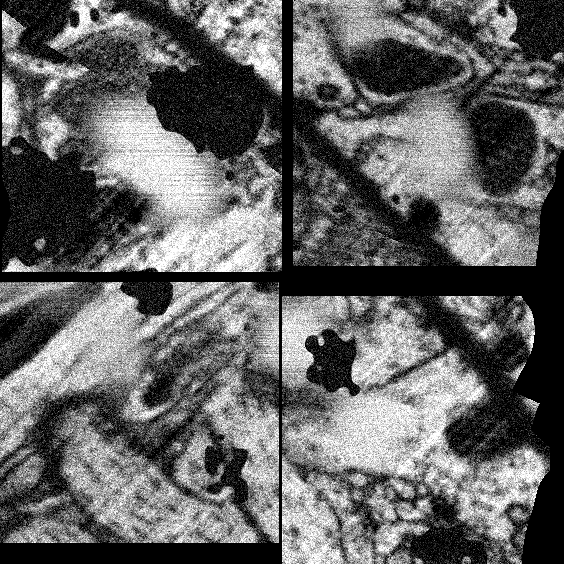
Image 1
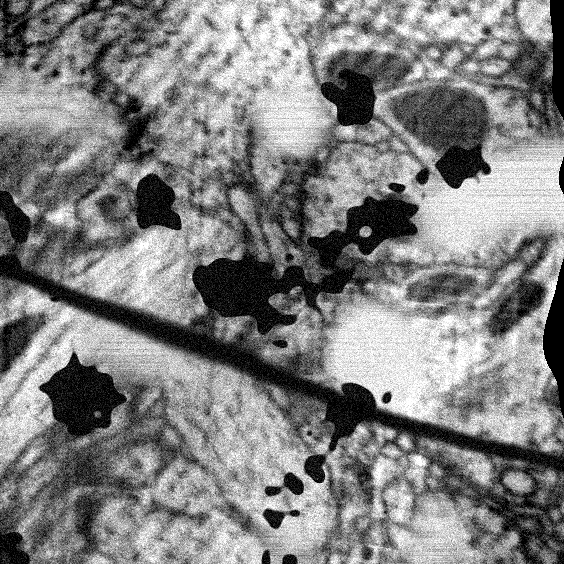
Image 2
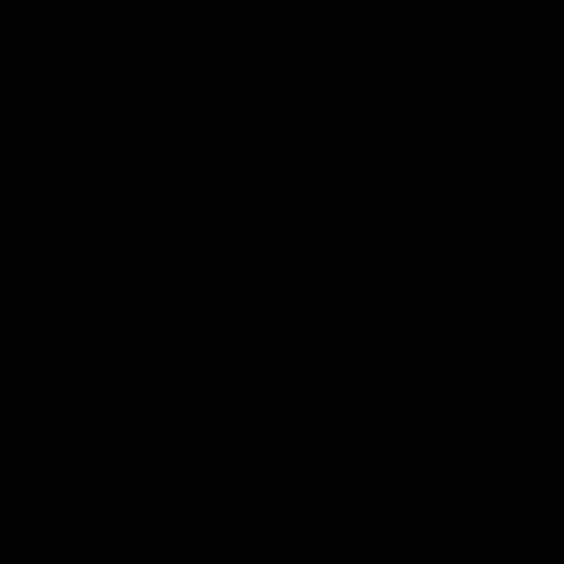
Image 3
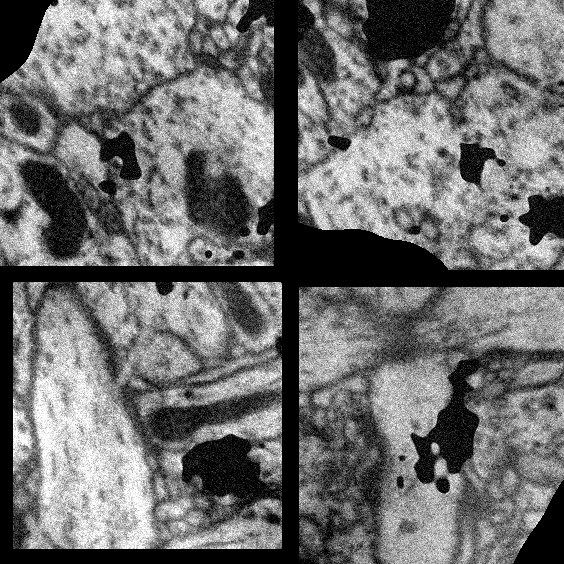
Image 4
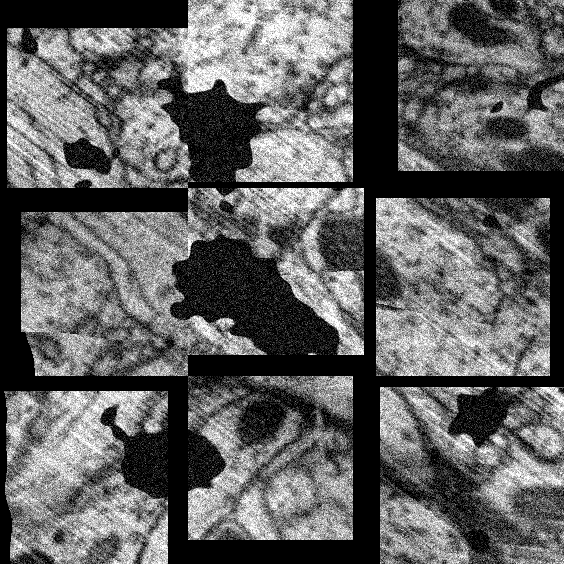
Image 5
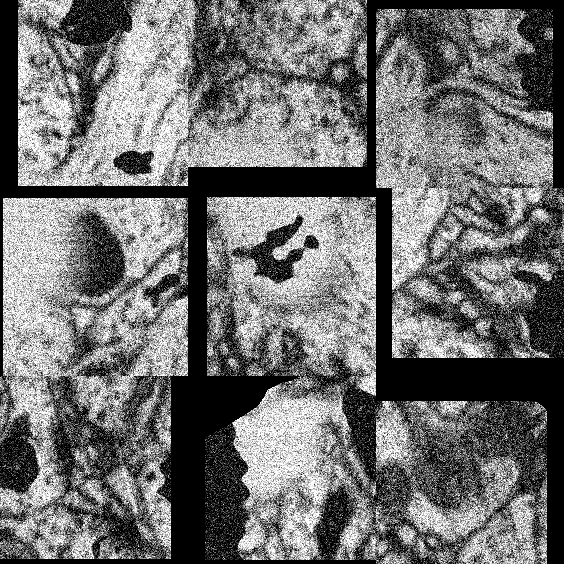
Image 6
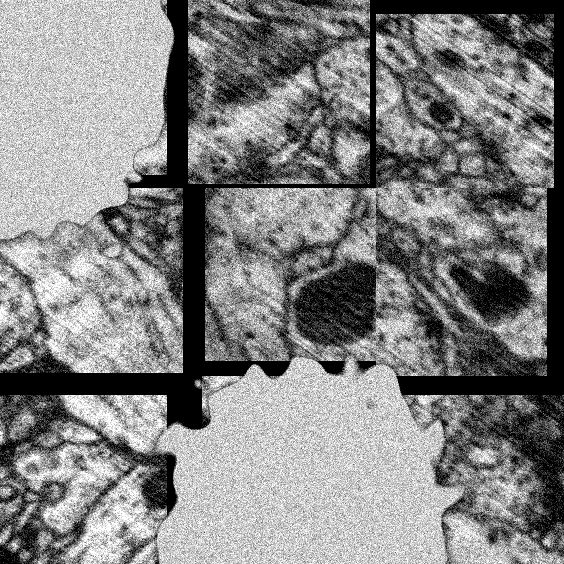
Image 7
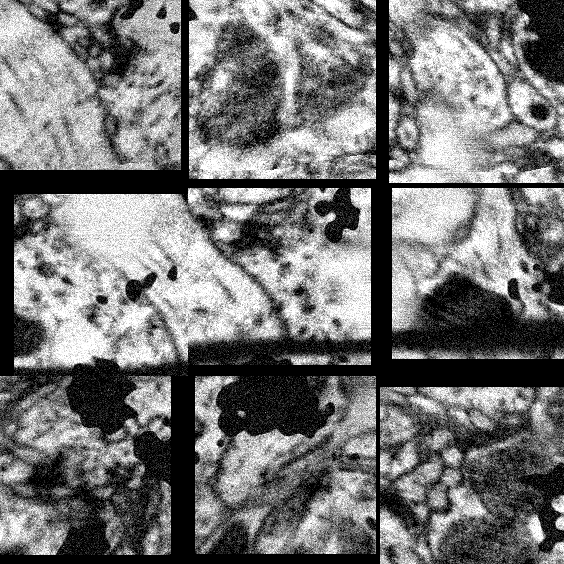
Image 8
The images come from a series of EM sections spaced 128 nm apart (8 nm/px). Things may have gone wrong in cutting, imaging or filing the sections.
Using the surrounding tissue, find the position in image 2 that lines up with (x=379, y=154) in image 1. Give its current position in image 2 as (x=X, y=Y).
(x=346, y=159)

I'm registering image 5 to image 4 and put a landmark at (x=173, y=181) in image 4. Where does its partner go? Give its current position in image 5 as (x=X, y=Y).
(x=404, y=275)

